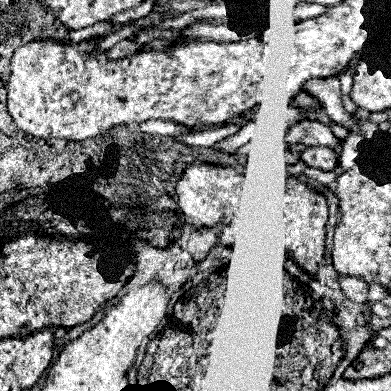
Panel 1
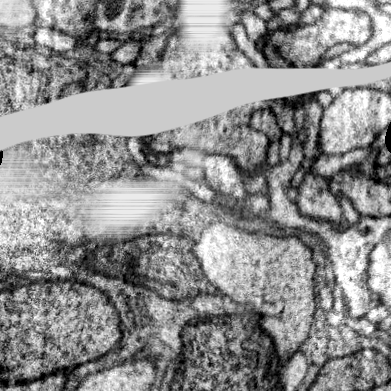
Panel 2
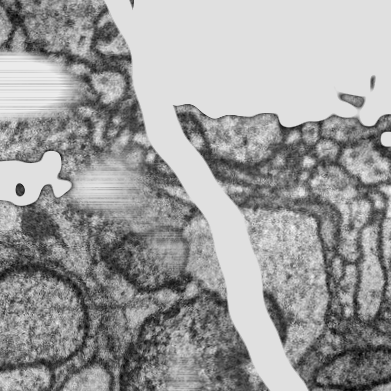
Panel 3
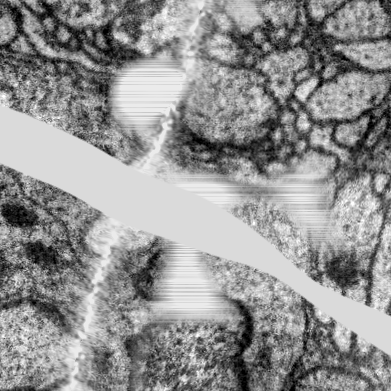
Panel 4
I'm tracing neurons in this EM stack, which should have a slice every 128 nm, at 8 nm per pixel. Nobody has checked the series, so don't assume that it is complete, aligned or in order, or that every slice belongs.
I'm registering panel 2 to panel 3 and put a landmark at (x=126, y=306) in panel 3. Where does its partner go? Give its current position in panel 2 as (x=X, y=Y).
(x=149, y=314)

